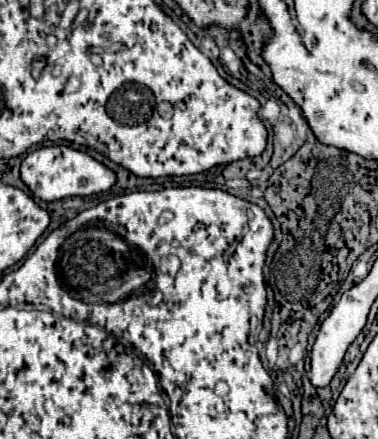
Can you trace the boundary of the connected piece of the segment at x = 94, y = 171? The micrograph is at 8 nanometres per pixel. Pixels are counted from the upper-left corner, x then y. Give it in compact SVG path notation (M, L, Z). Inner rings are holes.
M64 144L42 146L42 148L32 150L22 160L20 176L22 176L24 184L32 190L32 194L46 202L68 198L68 196L90 196L90 194L106 192L116 184L116 174L108 166L94 160L86 152L74 150Z

